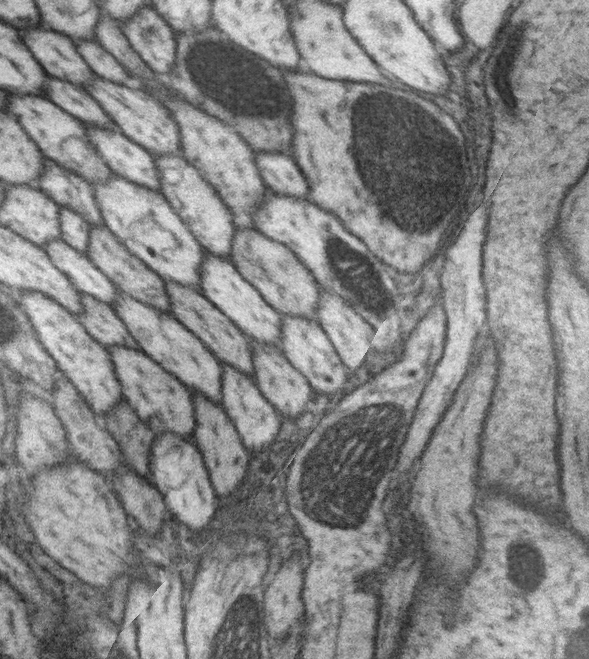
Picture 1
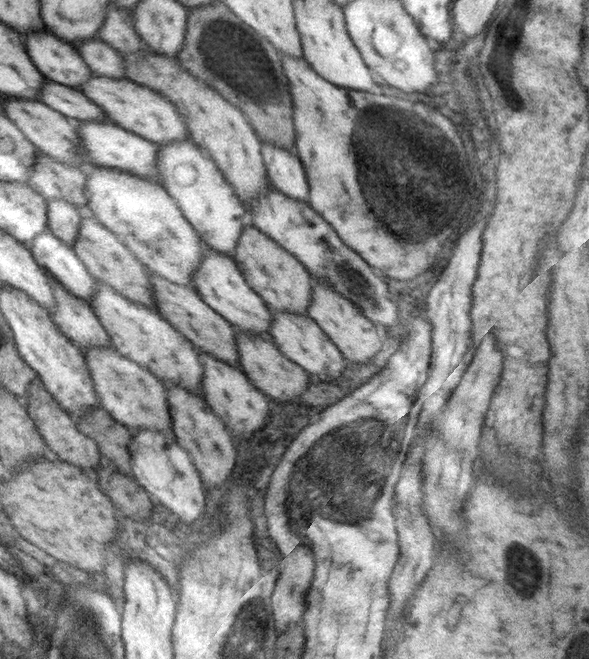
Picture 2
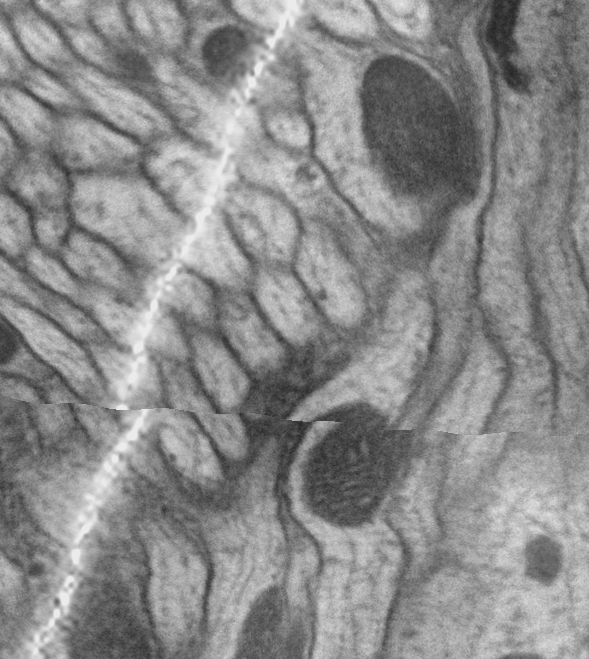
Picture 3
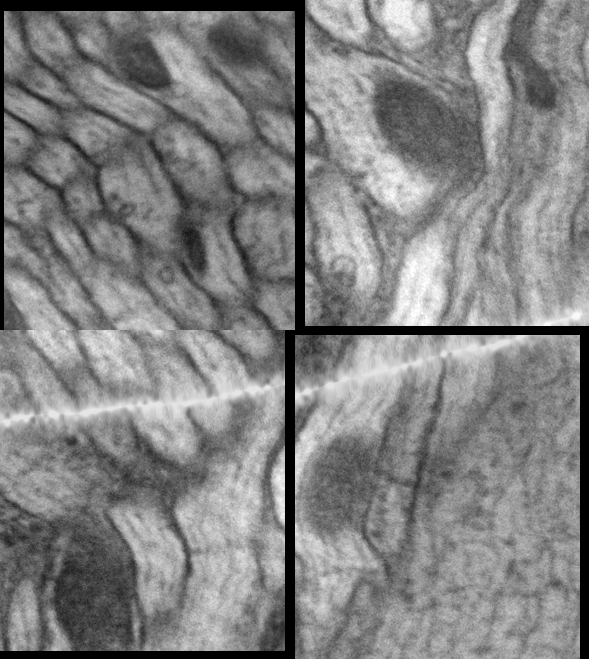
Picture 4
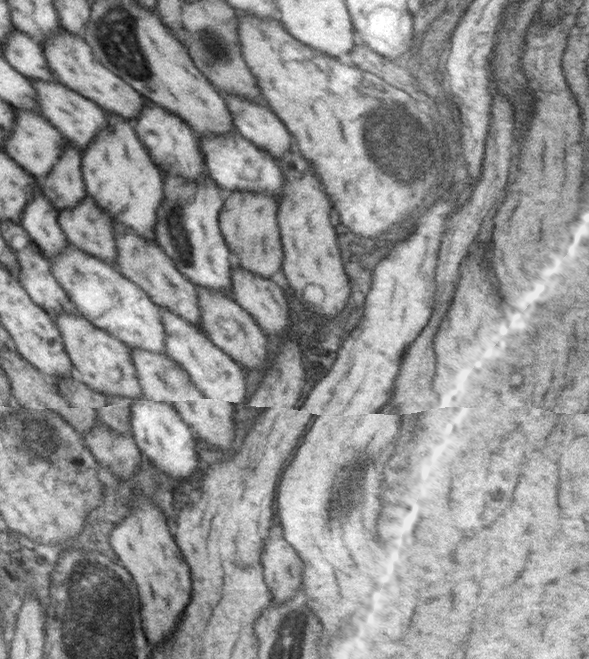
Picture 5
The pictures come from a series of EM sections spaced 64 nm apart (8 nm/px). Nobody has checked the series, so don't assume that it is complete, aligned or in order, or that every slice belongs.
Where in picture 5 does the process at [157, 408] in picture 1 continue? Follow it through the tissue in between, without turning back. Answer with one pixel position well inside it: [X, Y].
[101, 362]

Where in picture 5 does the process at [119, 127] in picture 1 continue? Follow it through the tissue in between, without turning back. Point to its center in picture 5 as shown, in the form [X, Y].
[73, 62]

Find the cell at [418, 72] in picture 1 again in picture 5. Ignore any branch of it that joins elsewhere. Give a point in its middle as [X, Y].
[377, 1]

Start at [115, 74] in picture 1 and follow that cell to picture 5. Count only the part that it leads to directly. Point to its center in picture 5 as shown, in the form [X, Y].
[73, 8]

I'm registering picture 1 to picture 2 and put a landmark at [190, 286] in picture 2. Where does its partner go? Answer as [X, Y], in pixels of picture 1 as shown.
[190, 280]

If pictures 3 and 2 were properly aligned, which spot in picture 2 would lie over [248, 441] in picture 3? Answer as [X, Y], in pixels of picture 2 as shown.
[229, 450]

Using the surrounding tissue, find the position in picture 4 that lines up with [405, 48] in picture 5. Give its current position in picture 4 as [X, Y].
[421, 34]

